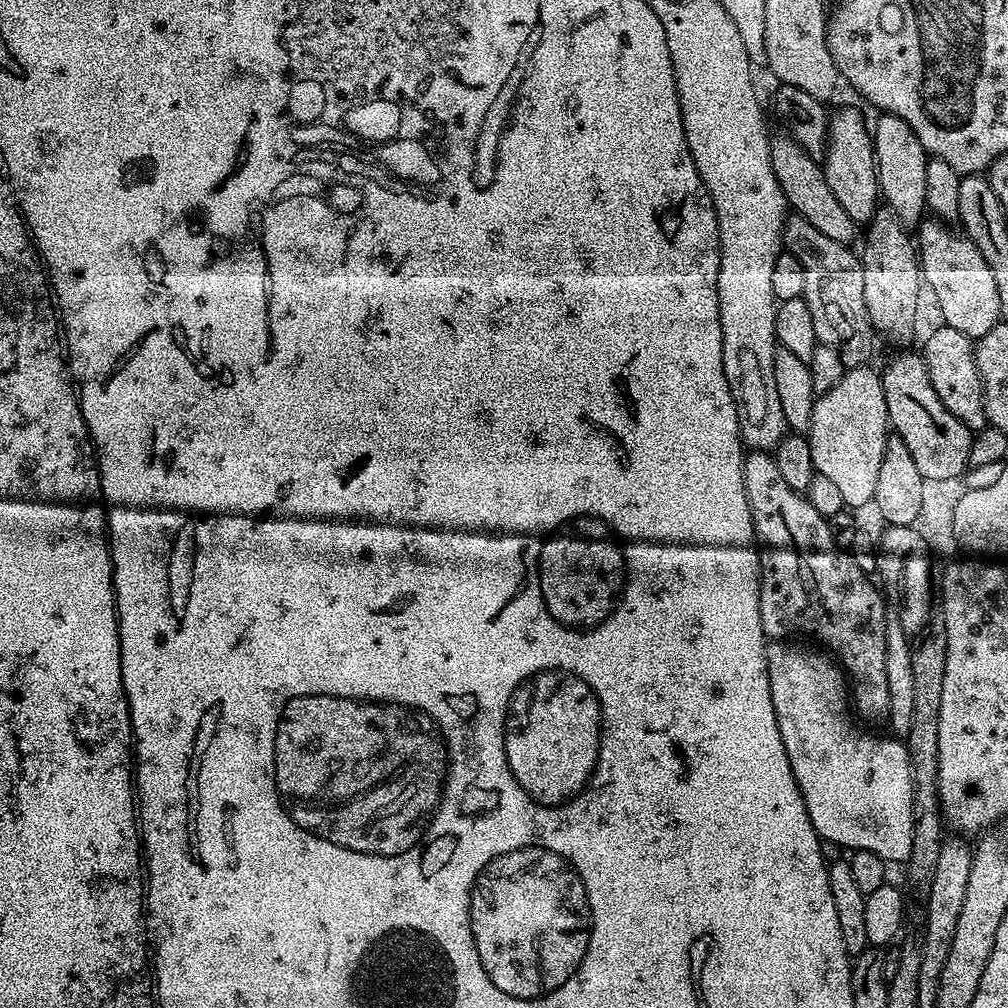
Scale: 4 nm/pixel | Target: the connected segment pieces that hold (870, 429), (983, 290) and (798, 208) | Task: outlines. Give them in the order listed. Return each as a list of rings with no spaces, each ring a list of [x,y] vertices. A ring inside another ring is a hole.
[[[872,366],[847,369],[834,390],[817,395],[812,426],[806,433],[810,454],[817,473],[834,482],[849,509],[875,501],[878,470],[882,470],[889,435],[884,381]]]
[[[936,218],[925,219],[919,225],[920,275],[923,283],[927,287],[929,284],[936,295],[936,304],[944,315],[943,323],[954,330],[962,330],[962,334],[979,338],[1001,323],[998,286],[994,286],[994,274],[990,274],[986,258],[982,258],[972,241],[963,234],[955,236],[947,226]]]
[[[791,134],[773,135],[770,140],[770,162],[774,166],[774,178],[778,178],[778,186],[782,186],[782,194],[788,199],[788,207],[795,215],[801,216],[814,230],[822,230],[826,238],[839,244],[851,245],[856,236],[858,221],[850,218],[846,210],[834,198],[834,190],[830,190],[830,182],[824,177],[824,169],[799,144]]]

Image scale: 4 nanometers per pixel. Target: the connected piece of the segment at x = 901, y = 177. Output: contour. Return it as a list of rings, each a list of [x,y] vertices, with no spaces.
[[[891,114],[877,115],[876,128],[871,133],[872,147],[876,154],[876,179],[882,198],[888,202],[887,207],[892,215],[899,218],[905,226],[916,226],[921,223],[926,210],[926,168],[929,155],[922,142],[910,130],[905,120]]]

